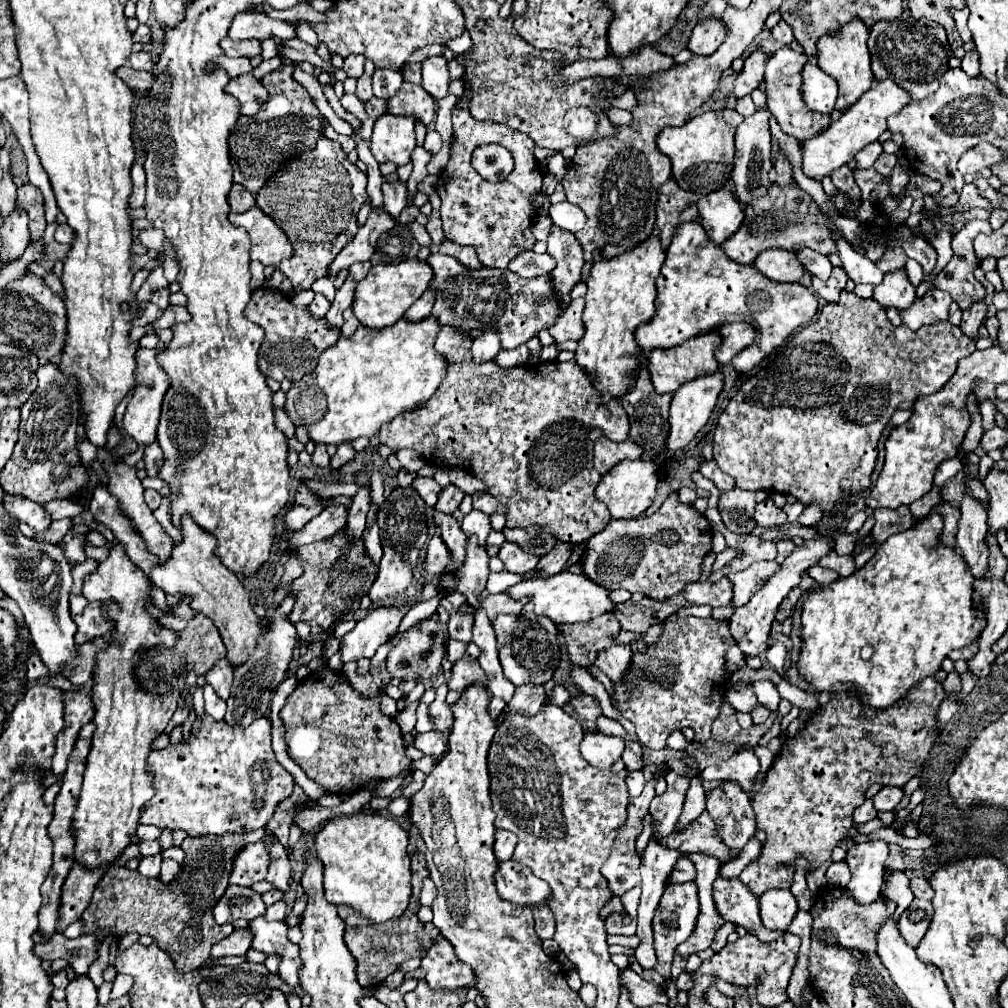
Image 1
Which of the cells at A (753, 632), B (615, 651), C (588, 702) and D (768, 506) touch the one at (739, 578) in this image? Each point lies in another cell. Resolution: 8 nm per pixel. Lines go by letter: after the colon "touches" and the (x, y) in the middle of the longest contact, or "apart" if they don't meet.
A: touches (760, 587)
B: apart
C: apart
D: apart

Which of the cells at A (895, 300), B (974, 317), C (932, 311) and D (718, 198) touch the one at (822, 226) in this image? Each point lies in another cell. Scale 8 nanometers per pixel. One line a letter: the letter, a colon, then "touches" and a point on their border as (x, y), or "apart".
A: apart
B: apart
C: apart
D: touches (737, 229)

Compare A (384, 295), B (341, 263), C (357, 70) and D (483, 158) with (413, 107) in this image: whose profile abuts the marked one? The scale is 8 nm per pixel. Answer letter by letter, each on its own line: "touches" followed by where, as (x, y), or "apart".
A: apart
B: apart
C: apart
D: apart

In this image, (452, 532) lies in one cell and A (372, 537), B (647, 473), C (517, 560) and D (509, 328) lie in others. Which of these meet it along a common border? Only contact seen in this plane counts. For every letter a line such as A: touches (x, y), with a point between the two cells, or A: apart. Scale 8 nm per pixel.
A: apart
B: apart
C: apart
D: apart

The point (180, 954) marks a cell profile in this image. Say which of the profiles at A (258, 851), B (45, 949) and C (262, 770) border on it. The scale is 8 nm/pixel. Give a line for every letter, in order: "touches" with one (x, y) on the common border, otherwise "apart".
A: touches (236, 852)
B: touches (95, 932)
C: touches (226, 833)

